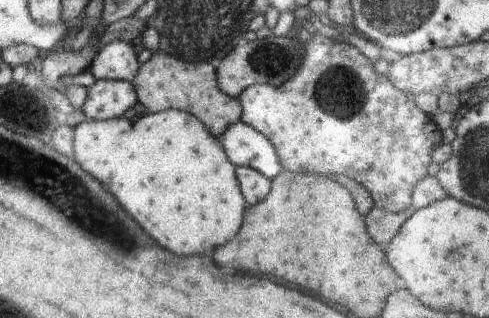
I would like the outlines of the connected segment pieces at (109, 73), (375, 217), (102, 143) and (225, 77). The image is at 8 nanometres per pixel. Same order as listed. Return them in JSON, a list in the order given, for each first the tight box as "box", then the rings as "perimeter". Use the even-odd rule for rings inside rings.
[{"box":[89,40,140,83],"perimeter":[[[116,40],[102,47],[89,66],[95,80],[112,79],[132,83],[140,69],[135,43]]]},{"box":[366,205,415,244],"perimeter":[[[411,205],[407,210],[400,213],[384,212],[380,208],[372,208],[366,214],[366,226],[368,234],[378,244],[388,244],[400,231],[406,220],[414,214],[415,209]]]},{"box":[73,109,248,256],"perimeter":[[[169,109],[161,111],[160,113],[139,116],[133,120],[127,120],[123,117],[107,120],[86,119],[74,128],[73,152],[74,160],[78,166],[80,166],[84,172],[90,174],[90,176],[94,176],[95,180],[100,180],[102,184],[106,182],[106,188],[108,188],[108,190],[112,192],[112,196],[120,202],[120,206],[142,226],[142,230],[144,230],[150,238],[154,238],[162,248],[168,248],[170,252],[176,252],[176,254],[182,254],[182,256],[204,254],[204,252],[208,252],[208,244],[210,244],[210,248],[216,248],[216,246],[220,246],[220,244],[232,240],[240,231],[240,226],[242,226],[242,220],[245,216],[245,210],[248,206],[238,185],[235,167],[230,163],[228,156],[226,156],[220,138],[212,137],[210,132],[204,127],[204,124],[192,114],[188,114],[187,111]],[[172,148],[176,148],[176,150],[178,150],[178,148],[182,148],[182,150],[184,150],[184,148],[192,148],[192,150],[194,150],[194,154],[190,154],[190,162],[188,162],[188,166],[186,166],[184,172],[174,172],[174,170],[172,170],[172,166],[178,162],[178,160],[176,160],[176,154],[170,152]]]},{"box":[215,33,305,99],"perimeter":[[[294,33],[282,37],[268,34],[266,38],[249,42],[232,50],[232,53],[222,60],[222,64],[215,65],[219,88],[227,96],[238,99],[248,86],[254,84],[282,86],[296,74],[296,70],[300,70],[305,50],[305,36]]]}]

